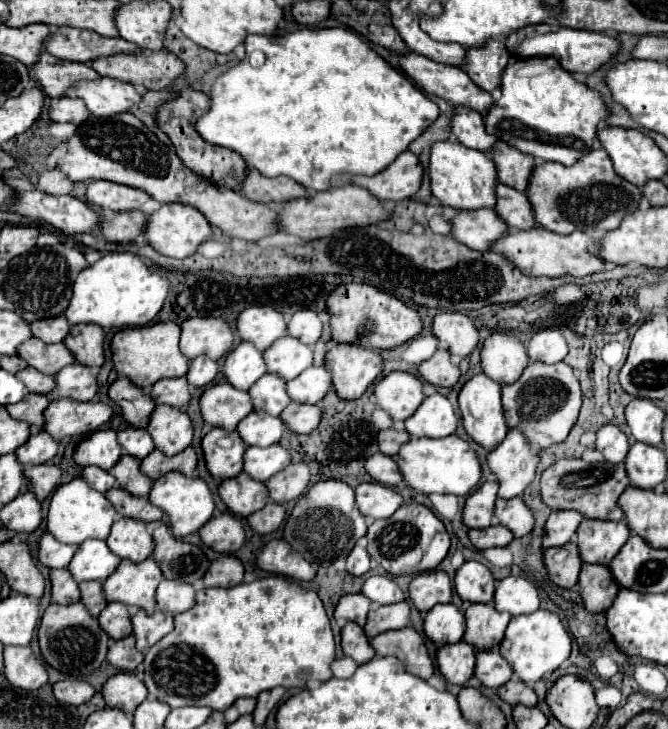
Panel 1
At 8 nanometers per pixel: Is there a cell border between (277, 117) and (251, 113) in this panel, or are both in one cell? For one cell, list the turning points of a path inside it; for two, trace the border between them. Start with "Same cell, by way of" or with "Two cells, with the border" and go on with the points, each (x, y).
Same cell, by way of (266, 104)

